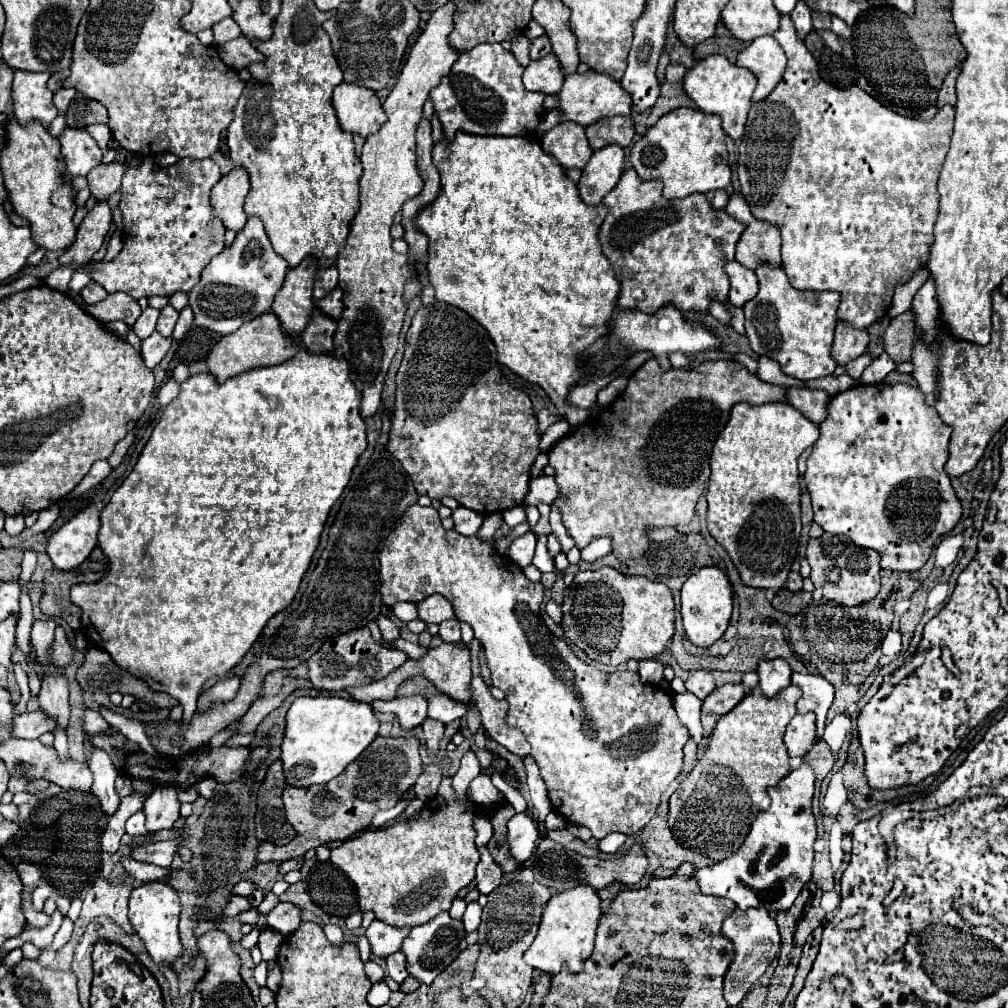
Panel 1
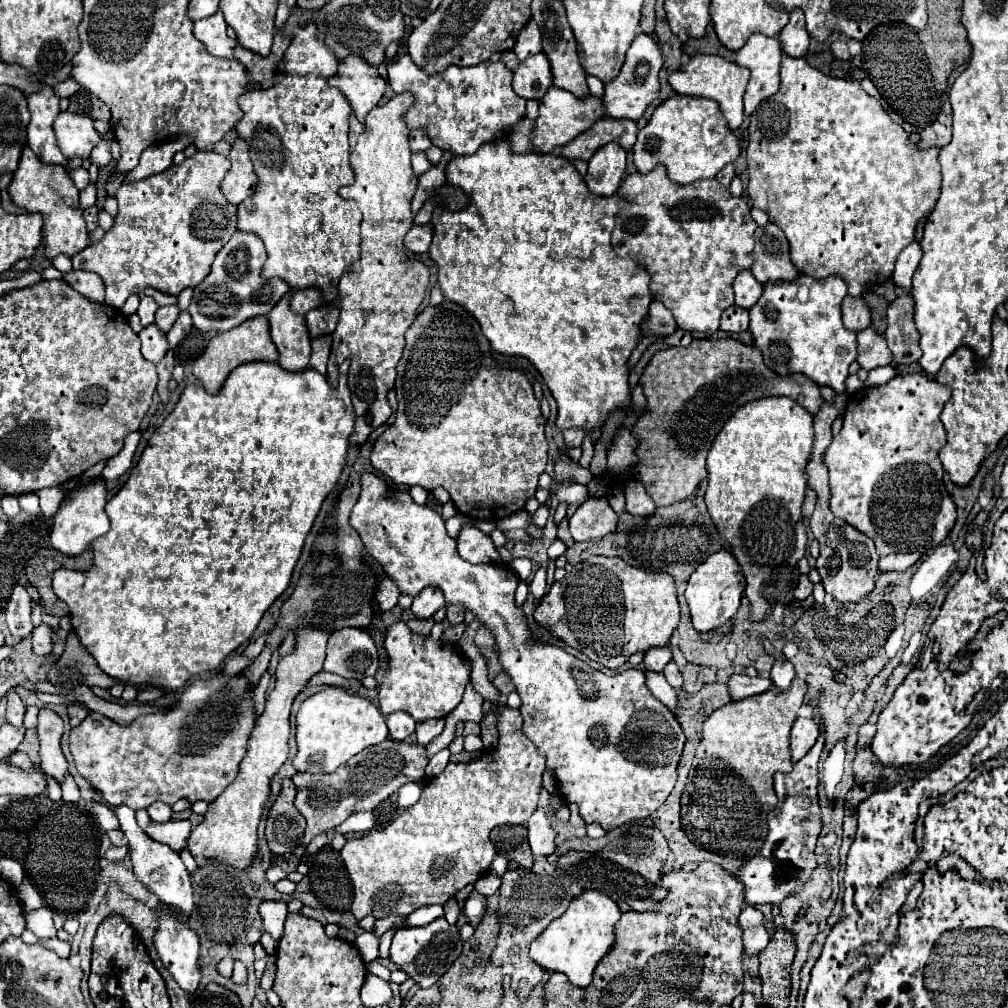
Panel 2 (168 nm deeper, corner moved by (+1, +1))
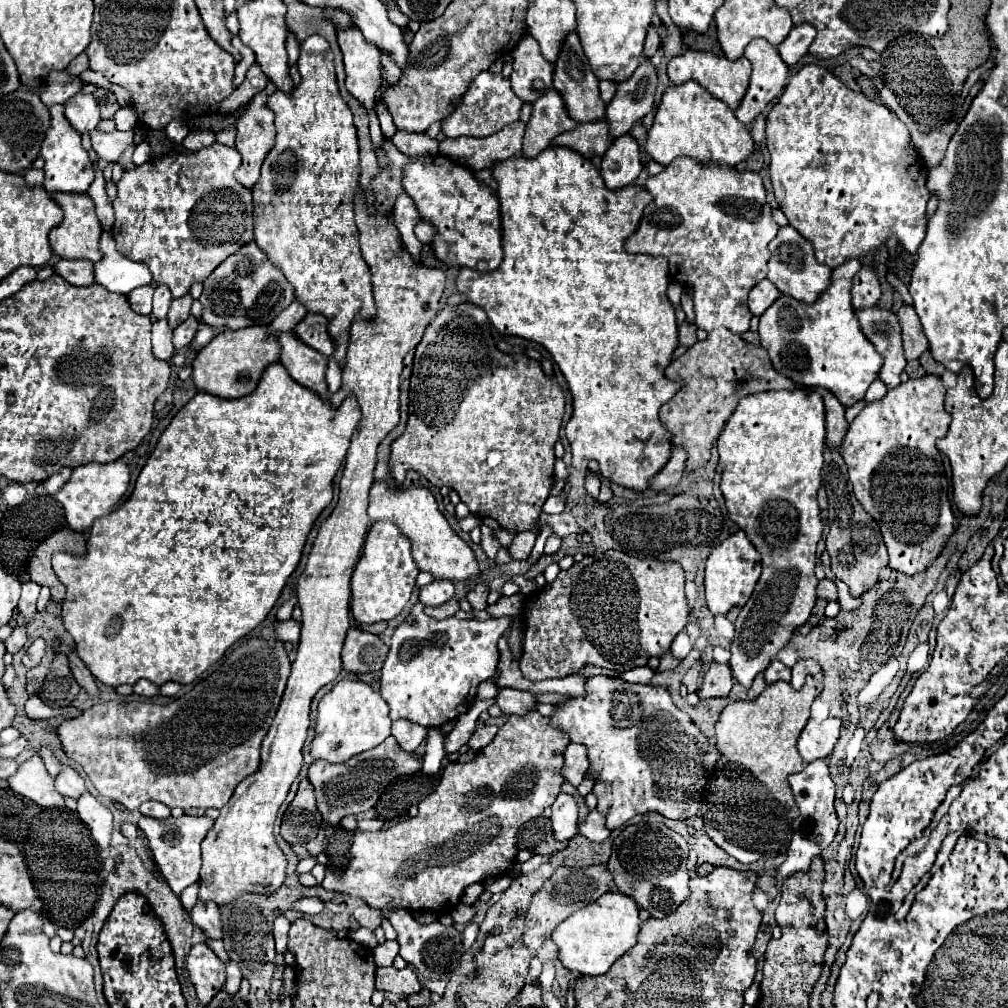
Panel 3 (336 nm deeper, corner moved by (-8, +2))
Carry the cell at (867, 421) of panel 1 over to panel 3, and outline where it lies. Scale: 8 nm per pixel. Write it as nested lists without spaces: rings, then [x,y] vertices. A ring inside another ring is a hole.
[[[924,375],[920,379],[900,383],[894,387],[894,391],[890,389],[884,399],[866,403],[866,407],[850,423],[840,451],[848,465],[854,495],[880,525],[890,555],[888,567],[904,575],[916,575],[930,567],[944,549],[948,537],[954,533],[956,517],[948,499],[948,479],[944,473],[942,455],[936,449],[936,439],[944,437],[950,425],[950,415],[944,411],[944,395],[946,387],[936,375]]]

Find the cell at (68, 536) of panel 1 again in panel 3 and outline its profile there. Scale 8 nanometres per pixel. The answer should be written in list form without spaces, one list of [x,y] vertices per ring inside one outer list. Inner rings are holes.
[[[116,459],[108,463],[90,461],[88,465],[80,465],[72,469],[70,481],[54,495],[54,499],[64,507],[70,529],[88,531],[98,517],[104,517],[114,509],[114,505],[126,493],[128,483],[130,483],[130,463],[128,461],[124,459]]]

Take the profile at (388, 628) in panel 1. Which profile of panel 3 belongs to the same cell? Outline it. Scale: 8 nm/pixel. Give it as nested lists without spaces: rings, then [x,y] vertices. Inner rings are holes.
[[[422,605],[412,607],[410,617],[396,627],[390,653],[380,671],[380,693],[390,707],[390,717],[440,727],[466,713],[476,699],[478,685],[496,671],[496,643],[510,623],[510,617],[488,621],[434,619],[424,613]]]

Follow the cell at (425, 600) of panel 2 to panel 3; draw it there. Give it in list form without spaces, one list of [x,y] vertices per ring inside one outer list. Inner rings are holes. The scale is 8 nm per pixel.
[[[446,579],[434,581],[420,589],[420,601],[428,607],[438,607],[452,597],[454,597],[454,585],[452,585],[452,581],[446,581]]]

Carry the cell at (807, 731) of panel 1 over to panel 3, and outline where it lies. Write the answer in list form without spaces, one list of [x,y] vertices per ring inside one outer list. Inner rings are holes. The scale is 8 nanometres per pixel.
[[[828,717],[820,723],[810,719],[798,737],[798,751],[804,763],[826,759],[840,737],[840,727],[842,721],[838,717]]]

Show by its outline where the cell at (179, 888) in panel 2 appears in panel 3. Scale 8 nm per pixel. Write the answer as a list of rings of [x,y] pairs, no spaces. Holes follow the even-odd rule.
[[[196,903],[192,909],[192,919],[194,919],[192,923],[200,927],[208,939],[222,939],[222,919],[216,903],[210,905]]]

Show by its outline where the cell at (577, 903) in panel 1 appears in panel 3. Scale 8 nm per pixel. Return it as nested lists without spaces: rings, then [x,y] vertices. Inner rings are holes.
[[[606,893],[602,899],[578,909],[576,913],[572,913],[566,921],[562,921],[562,925],[558,925],[558,929],[554,931],[554,943],[558,945],[558,955],[560,955],[560,961],[566,969],[570,971],[580,971],[582,975],[604,975],[612,963],[622,957],[634,943],[636,943],[636,937],[638,937],[638,931],[640,931],[640,917],[638,917],[640,909],[636,905],[636,901],[624,893]]]

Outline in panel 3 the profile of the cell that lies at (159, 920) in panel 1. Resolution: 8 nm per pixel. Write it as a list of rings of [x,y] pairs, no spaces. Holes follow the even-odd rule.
[[[192,945],[188,953],[188,975],[196,987],[200,1003],[208,1005],[212,997],[224,987],[226,965],[208,945]]]

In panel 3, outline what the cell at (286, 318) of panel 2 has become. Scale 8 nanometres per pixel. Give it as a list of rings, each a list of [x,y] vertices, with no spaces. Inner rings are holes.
[[[294,331],[282,333],[282,337],[278,337],[278,343],[282,347],[280,363],[286,367],[290,377],[302,387],[320,395],[322,399],[328,399],[330,393],[324,381],[328,359],[322,353],[310,349],[308,345],[302,345],[294,337]]]

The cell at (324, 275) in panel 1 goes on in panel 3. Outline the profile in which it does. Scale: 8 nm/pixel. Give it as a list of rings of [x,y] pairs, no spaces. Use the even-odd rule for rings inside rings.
[[[296,301],[294,303],[290,303],[270,325],[268,325],[268,335],[272,335],[272,337],[278,337],[280,333],[284,333],[284,331],[290,331],[302,317],[306,315],[306,309],[304,309],[304,305],[298,305]]]

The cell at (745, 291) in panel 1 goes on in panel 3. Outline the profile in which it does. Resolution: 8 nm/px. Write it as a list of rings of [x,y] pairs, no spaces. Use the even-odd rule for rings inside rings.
[[[764,279],[762,283],[758,283],[752,291],[750,291],[750,297],[748,297],[748,307],[752,311],[752,315],[762,315],[782,293],[778,291],[778,287],[770,281],[770,279]]]

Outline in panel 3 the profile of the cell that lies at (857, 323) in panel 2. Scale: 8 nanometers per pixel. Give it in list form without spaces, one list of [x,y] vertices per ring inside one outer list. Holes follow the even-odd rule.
[[[862,265],[862,269],[852,279],[852,305],[854,309],[874,307],[880,299],[880,283],[874,267]]]

